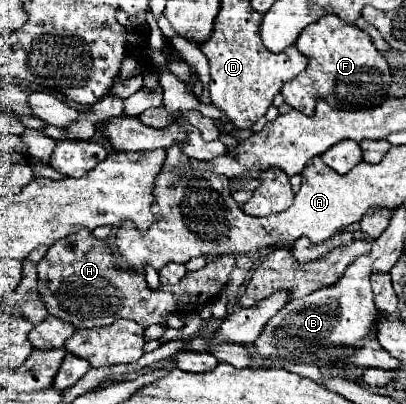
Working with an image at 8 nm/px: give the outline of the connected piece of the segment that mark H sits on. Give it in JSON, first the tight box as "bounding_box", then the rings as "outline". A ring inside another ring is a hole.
{"bounding_box":[37,231,235,329],"outline":[[[79,231],[67,235],[67,239],[59,239],[59,243],[55,243],[37,263],[37,287],[49,315],[69,321],[79,329],[105,327],[115,323],[117,319],[133,319],[141,327],[149,327],[155,323],[165,325],[165,317],[173,311],[195,311],[203,303],[213,301],[229,281],[233,269],[235,255],[223,255],[223,259],[209,259],[203,269],[187,273],[187,279],[183,279],[183,283],[149,289],[145,275],[117,269],[113,251],[107,241],[95,239],[91,231]]]}

